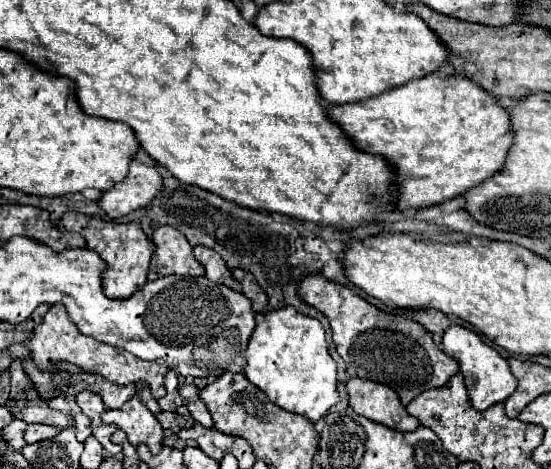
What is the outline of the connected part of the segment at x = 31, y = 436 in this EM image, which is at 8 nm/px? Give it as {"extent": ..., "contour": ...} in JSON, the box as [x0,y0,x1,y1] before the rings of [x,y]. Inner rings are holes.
{"extent":[26,423,58,443],"contour":[[[34,423],[34,425],[28,425],[26,429],[26,443],[38,443],[38,441],[46,441],[46,439],[52,439],[54,435],[58,435],[58,427],[52,427],[52,425],[42,425],[42,423]]]}

